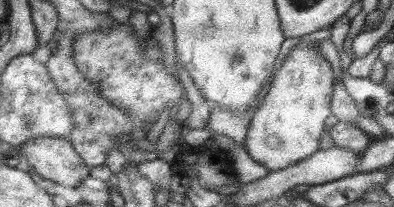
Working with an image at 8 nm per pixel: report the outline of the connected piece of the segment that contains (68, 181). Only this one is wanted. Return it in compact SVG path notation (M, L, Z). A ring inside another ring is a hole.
M59 137L29 139L18 151L39 177L63 187L77 187L90 171L71 143Z

